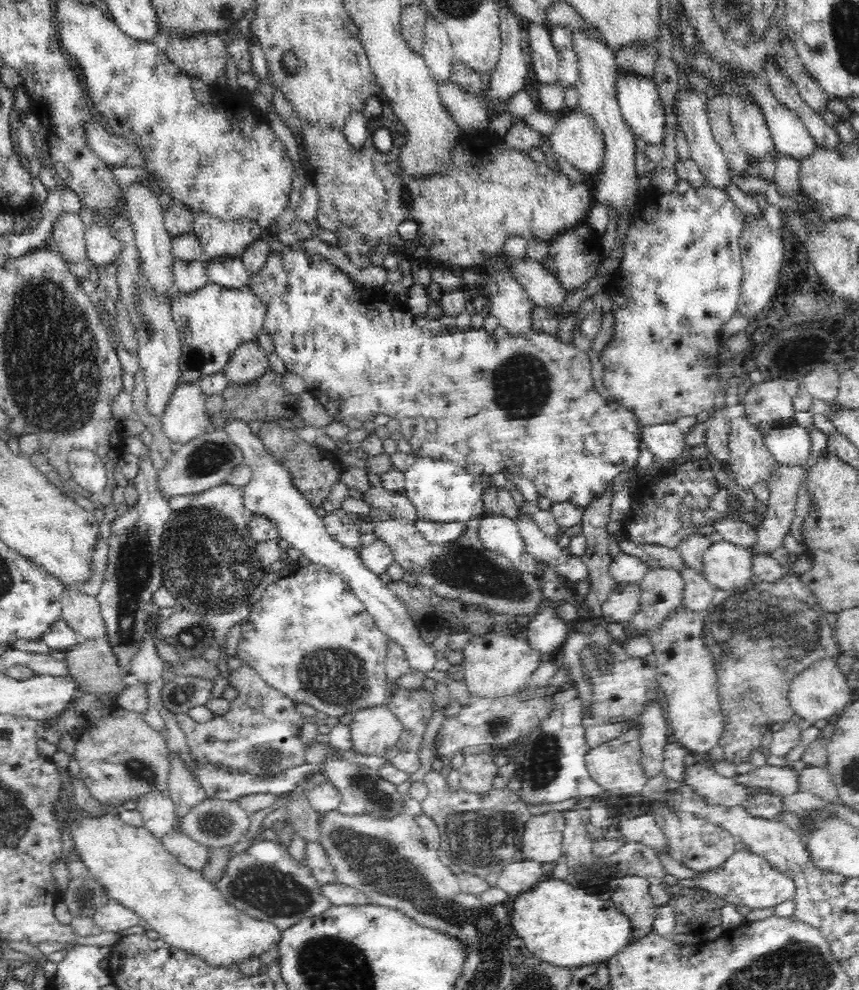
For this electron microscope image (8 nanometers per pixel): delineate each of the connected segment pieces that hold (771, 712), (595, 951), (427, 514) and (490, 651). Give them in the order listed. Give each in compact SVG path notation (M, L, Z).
M786 574L776 584L751 582L734 592L718 589L705 613L701 639L711 654L717 679L717 695L726 721L719 746L725 753L724 759L738 766L750 762L752 752L760 750L762 746L762 736L772 730L774 724L781 727L792 721L795 712L788 698L792 679L818 660L837 658L839 646L826 621L827 613L820 607L810 587L796 575Z
M550 875L507 904L517 936L536 958L556 967L576 969L607 964L636 940L630 917L611 899L602 900L583 888L576 888Z
M420 456L405 471L405 478L405 496L416 510L416 520L427 520L433 524L462 524L485 515L483 497L492 486L488 476L469 474L451 461Z
M491 631L486 634L478 634L472 636L472 642L463 650L464 679L468 692L473 699L480 698L500 698L504 696L517 695L530 680L530 676L536 672L536 668L542 662L542 653L534 649L530 643L525 640L525 637L506 636L505 632Z

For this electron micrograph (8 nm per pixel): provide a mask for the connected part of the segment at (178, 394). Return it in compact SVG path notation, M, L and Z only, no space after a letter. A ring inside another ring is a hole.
M182 383L176 388L162 418L163 431L173 447L184 446L189 440L206 433L205 402L199 383Z

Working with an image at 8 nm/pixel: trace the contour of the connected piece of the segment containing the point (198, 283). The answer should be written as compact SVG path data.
M174 258L174 261L175 288L184 296L202 290L211 282L206 265L200 260L184 263L179 258Z

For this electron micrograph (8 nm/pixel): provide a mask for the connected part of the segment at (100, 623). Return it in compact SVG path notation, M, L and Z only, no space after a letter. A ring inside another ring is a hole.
M64 587L63 620L83 640L108 641L108 629L101 616L99 601L80 590Z

